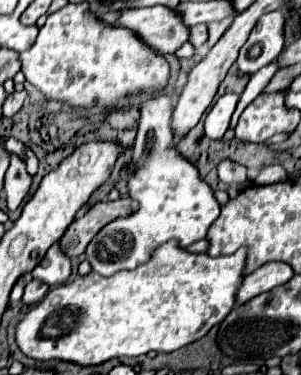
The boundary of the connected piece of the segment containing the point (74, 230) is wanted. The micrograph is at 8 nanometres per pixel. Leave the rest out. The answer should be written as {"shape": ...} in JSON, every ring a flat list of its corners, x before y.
{"shape":[[118,198,114,202,96,202,94,208,88,208,66,228,64,236,58,242,62,252,66,252,66,256,70,258,78,258,80,254,84,254,88,242,98,234,100,228,104,228,110,220,118,216,134,212,134,208,138,208,138,204,134,204,134,200,130,198]]}

